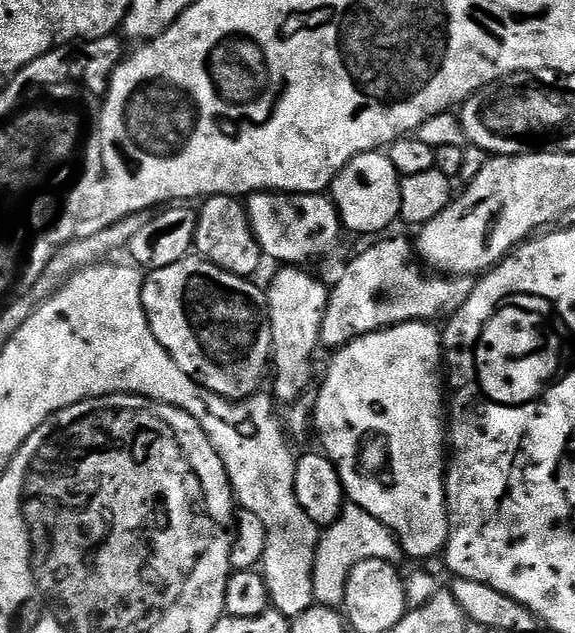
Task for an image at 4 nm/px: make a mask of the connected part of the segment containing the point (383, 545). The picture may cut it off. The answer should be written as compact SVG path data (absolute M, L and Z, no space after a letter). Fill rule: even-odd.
M354 504L344 505L341 516L332 526L322 531L313 566L313 592L316 603L324 606L343 606L343 597L347 591L349 572L365 560L385 560L392 564L404 557L403 546L395 533L377 516L369 516L365 508Z

